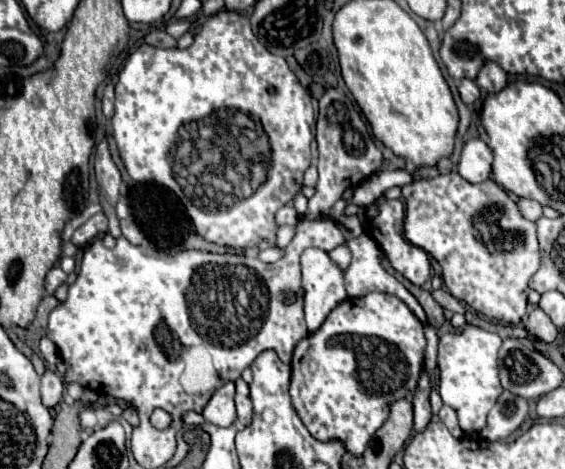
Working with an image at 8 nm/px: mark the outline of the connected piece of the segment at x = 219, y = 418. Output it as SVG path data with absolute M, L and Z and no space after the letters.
M233 382L223 384L223 386L213 394L213 398L209 400L209 404L205 406L203 418L205 418L207 422L215 424L215 426L231 426L231 424L237 420L233 396L235 396L235 384L233 384Z

